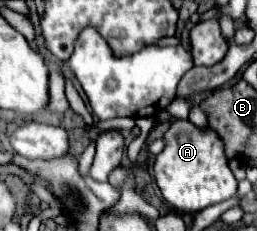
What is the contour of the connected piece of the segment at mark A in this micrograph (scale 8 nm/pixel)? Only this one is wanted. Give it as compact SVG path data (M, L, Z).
M175 120L165 132L165 148L155 160L155 180L163 198L181 212L201 212L237 194L237 180L227 166L223 142L211 130L199 130L187 120Z

